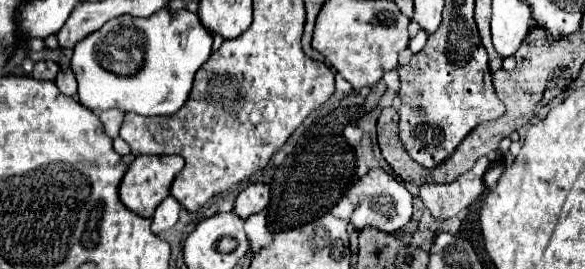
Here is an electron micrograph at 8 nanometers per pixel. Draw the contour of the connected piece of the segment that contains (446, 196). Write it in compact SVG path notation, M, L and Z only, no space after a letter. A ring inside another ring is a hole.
M481 158L475 168L471 168L469 172L465 172L463 176L459 176L455 182L451 184L427 184L427 186L421 186L419 188L419 198L423 200L423 204L427 206L427 210L435 216L435 218L441 218L441 220L447 220L447 218L453 218L457 216L463 208L469 208L483 192L483 174L485 170L489 168L489 158Z

